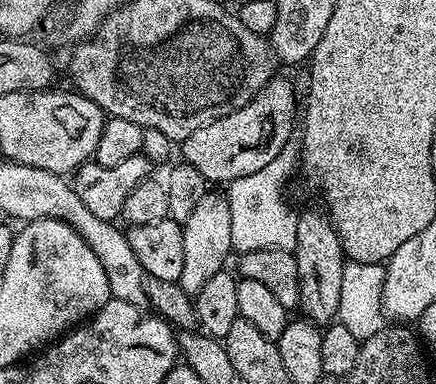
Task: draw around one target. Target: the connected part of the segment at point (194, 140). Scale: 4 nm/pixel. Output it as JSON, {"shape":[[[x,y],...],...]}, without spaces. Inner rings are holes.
{"shape":[[[272,76],[271,82],[255,97],[252,97],[245,107],[222,116],[221,119],[214,120],[205,127],[198,128],[193,135],[187,137],[181,143],[184,162],[200,171],[209,183],[224,183],[224,185],[244,178],[245,175],[261,171],[261,168],[265,167],[265,163],[273,163],[273,159],[277,159],[280,151],[292,140],[291,132],[294,129],[296,132],[297,129],[297,123],[295,127],[295,89],[285,78],[279,76]]]}

